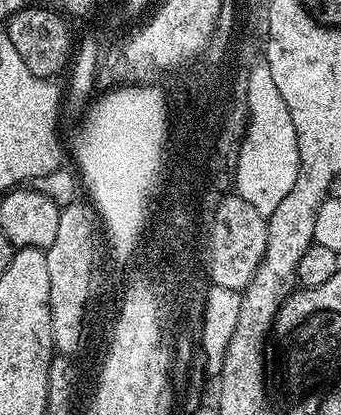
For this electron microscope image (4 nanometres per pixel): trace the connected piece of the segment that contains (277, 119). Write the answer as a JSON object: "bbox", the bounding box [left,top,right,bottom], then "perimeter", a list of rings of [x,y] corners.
{"bbox":[235,59,299,215],"perimeter":[[[264,59],[256,62],[249,98],[251,115],[238,151],[235,193],[247,199],[255,211],[268,215],[283,203],[283,195],[295,187],[295,175],[299,175],[299,143],[295,123],[291,123],[291,111],[287,111],[287,103],[283,103],[283,95],[279,95],[279,87],[275,87],[275,78],[271,76],[271,67]]]}

